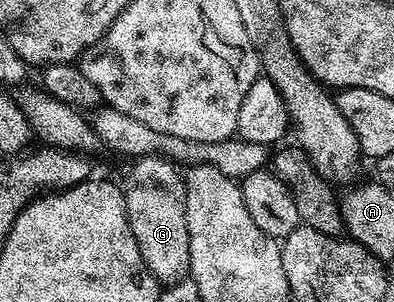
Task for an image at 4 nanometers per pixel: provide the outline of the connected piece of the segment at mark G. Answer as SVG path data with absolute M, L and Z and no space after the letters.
M139 156L130 169L130 185L125 192L127 219L138 243L144 264L157 282L179 283L190 271L190 237L186 225L185 183L177 164L164 156Z

